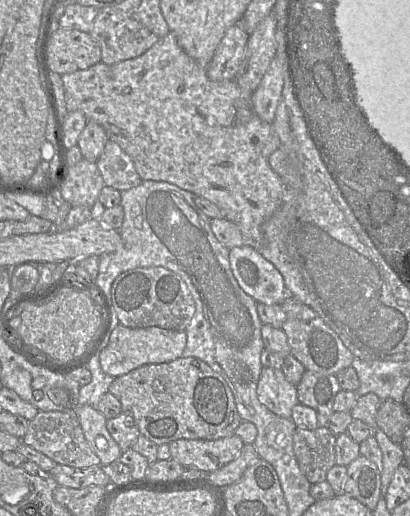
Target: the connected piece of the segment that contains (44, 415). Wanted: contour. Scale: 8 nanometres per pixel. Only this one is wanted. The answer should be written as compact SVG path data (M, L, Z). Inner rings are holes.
M74 410L68 411L39 411L29 421L27 432L22 442L43 453L58 464L84 468L100 465L100 459L86 440L79 418Z

